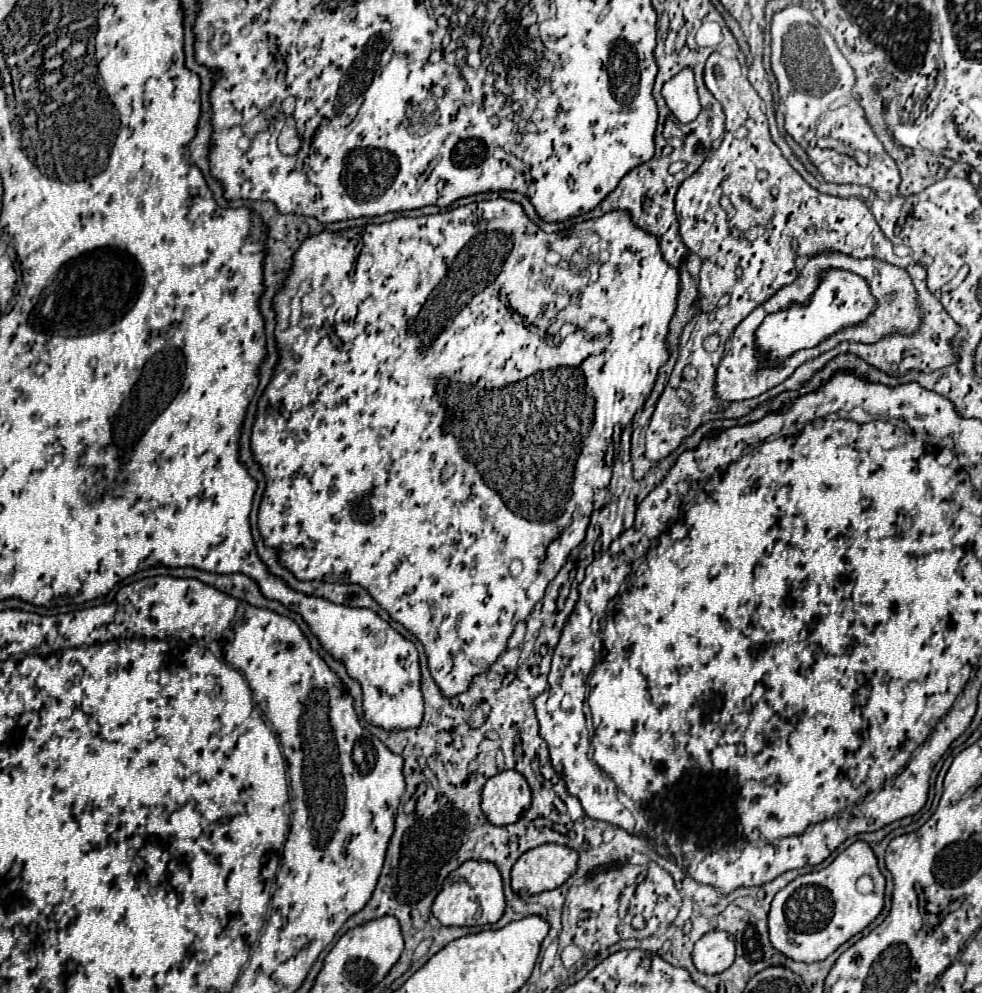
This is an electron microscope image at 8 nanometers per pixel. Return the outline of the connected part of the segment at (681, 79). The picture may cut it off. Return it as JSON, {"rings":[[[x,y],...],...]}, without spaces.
{"rings":[[[683,70],[683,74],[671,78],[663,86],[663,96],[681,122],[693,122],[701,112],[693,70]]]}

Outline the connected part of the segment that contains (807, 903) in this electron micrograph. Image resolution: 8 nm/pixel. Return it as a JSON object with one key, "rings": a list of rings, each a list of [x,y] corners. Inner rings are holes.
{"rings":[[[853,842],[847,850],[843,850],[827,868],[819,872],[811,872],[799,876],[797,880],[789,882],[783,890],[777,892],[769,912],[769,936],[771,944],[785,956],[797,962],[821,962],[829,954],[833,954],[841,944],[845,944],[855,934],[863,932],[883,910],[885,906],[885,878],[879,872],[877,858],[867,842]],[[861,876],[871,876],[875,882],[875,890],[871,894],[859,894],[855,882]]]}

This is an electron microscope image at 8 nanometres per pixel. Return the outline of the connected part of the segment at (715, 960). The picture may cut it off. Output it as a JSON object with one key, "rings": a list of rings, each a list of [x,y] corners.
{"rings":[[[713,930],[697,940],[693,962],[703,974],[721,974],[735,960],[735,938],[729,932]]]}

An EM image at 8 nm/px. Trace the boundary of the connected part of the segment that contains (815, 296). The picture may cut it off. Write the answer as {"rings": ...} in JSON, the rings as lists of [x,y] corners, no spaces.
{"rings":[[[829,268],[821,274],[817,290],[811,294],[807,304],[791,302],[789,308],[767,314],[761,326],[755,332],[755,348],[759,350],[757,358],[763,368],[783,364],[795,352],[803,348],[815,348],[831,334],[839,332],[845,326],[857,326],[865,322],[877,308],[877,300],[871,294],[871,288],[865,278],[839,268]]]}

